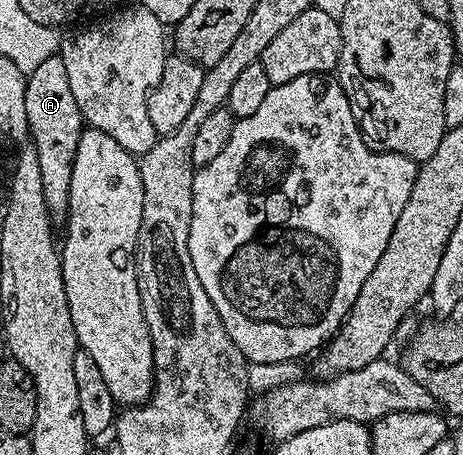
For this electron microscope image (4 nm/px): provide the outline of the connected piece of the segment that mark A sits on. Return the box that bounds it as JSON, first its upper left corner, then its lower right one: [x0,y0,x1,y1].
[25,56,86,218]

